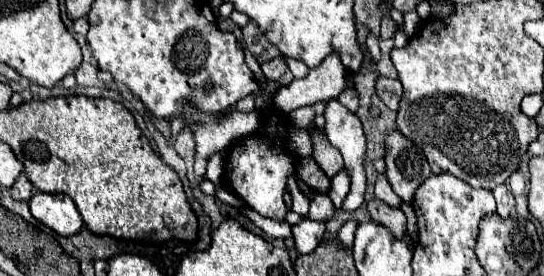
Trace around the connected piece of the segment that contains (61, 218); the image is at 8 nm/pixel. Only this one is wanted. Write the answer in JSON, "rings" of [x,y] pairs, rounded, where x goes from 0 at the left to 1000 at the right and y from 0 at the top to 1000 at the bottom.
{"rings":[[[66,696],[51,739],[59,783],[103,833],[110,855],[136,855],[154,819],[154,797],[125,703]]]}

